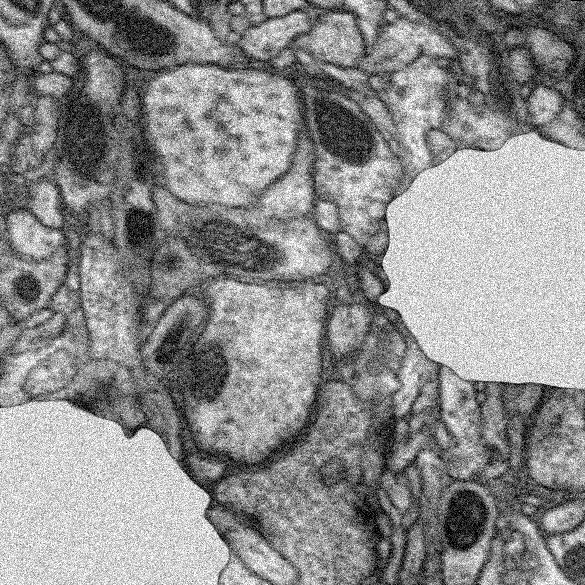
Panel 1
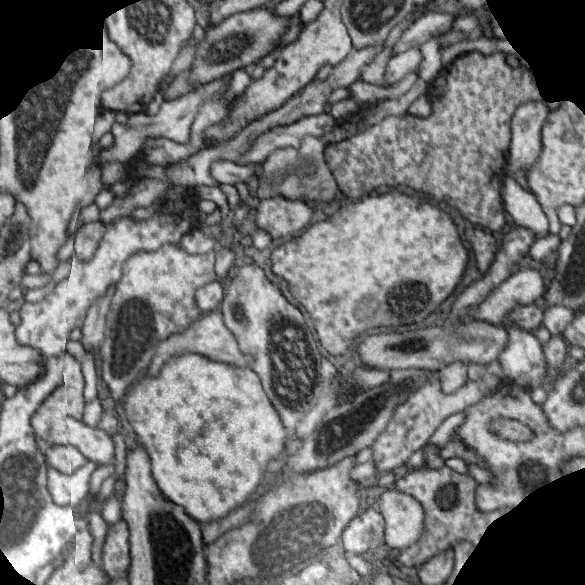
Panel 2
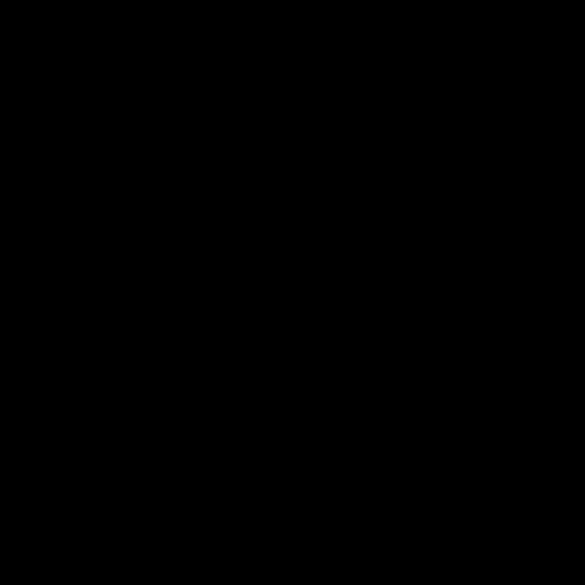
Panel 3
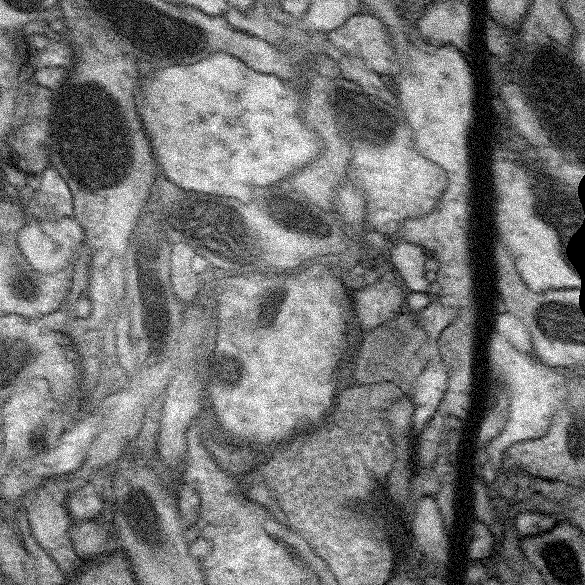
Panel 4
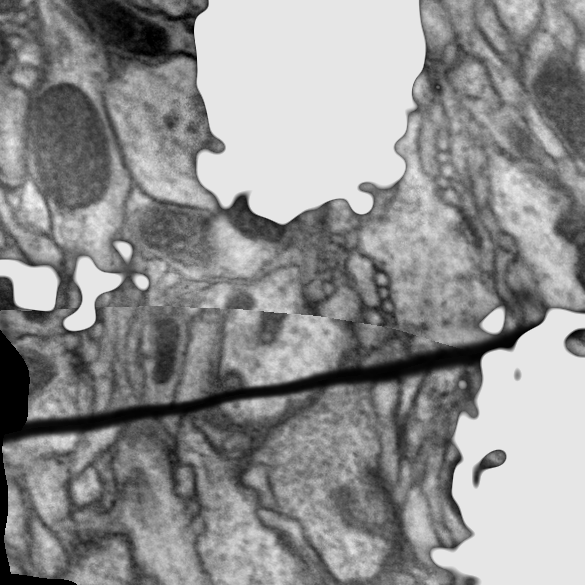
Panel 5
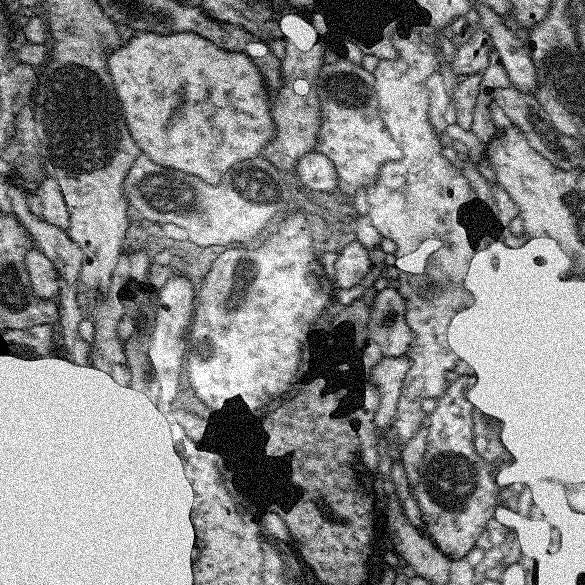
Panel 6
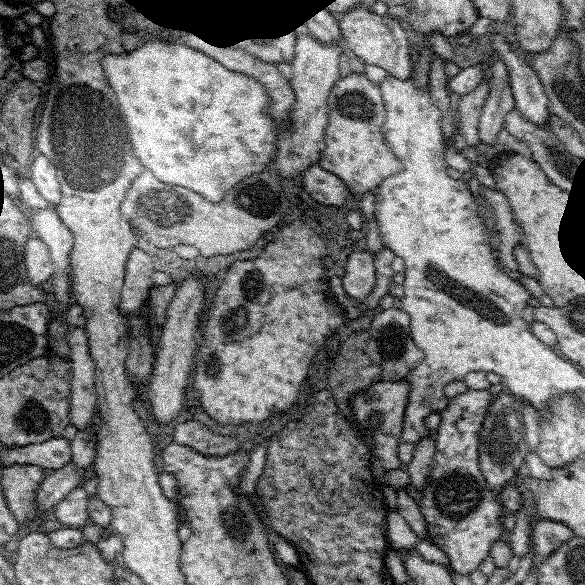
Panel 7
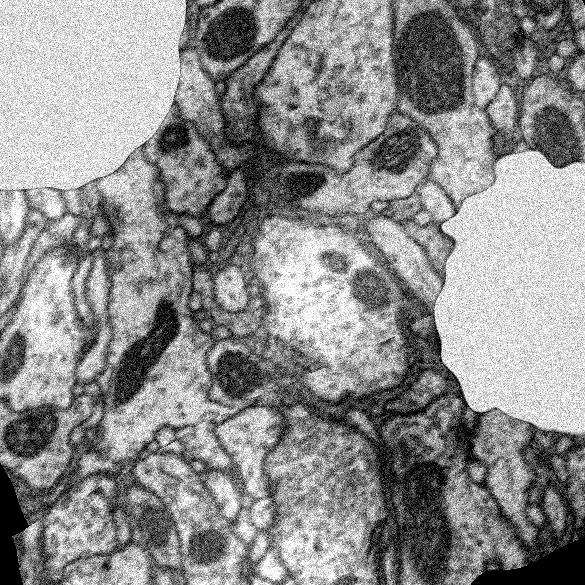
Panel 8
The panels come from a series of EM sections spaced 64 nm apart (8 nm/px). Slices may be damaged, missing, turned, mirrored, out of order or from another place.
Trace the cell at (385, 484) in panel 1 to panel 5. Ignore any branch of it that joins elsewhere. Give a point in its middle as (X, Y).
(416, 517)

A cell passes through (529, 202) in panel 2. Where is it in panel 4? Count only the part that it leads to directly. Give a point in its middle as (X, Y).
(272, 526)

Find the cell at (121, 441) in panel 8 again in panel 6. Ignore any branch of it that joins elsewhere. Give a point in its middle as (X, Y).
(461, 298)

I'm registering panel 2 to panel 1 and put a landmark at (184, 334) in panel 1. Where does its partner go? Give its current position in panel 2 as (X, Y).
(390, 341)

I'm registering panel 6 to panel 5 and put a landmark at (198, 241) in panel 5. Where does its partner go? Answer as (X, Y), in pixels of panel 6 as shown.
(205, 209)

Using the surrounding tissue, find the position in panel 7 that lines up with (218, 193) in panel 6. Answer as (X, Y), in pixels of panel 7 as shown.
(225, 211)

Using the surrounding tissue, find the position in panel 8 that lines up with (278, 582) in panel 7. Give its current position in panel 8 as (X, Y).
(407, 559)

